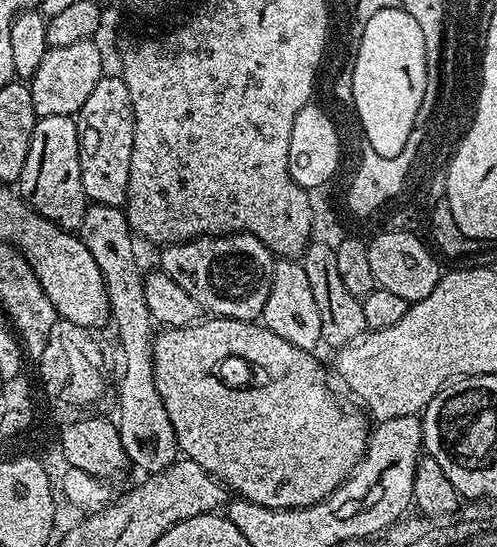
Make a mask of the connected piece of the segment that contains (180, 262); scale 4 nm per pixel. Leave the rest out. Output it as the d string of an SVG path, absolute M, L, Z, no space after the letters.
M225 234L193 238L190 242L173 242L165 245L160 254L159 269L174 280L194 300L198 300L201 311L218 318L233 318L250 322L259 319L266 308L266 298L270 296L270 284L274 276L276 262L272 251L252 234Z

